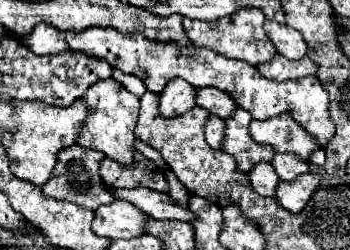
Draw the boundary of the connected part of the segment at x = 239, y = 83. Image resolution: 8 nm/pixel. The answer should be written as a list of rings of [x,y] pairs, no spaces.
[[[40,24],[22,42],[40,56],[58,54],[64,50],[84,50],[88,54],[96,54],[98,58],[108,60],[108,64],[112,64],[114,68],[138,76],[146,84],[146,88],[156,94],[164,90],[168,80],[180,76],[196,88],[214,86],[218,90],[228,92],[238,102],[238,106],[248,110],[256,120],[266,120],[276,114],[290,112],[298,124],[302,124],[314,138],[318,138],[322,146],[328,144],[334,132],[334,124],[328,114],[328,92],[320,86],[320,80],[316,76],[274,82],[260,76],[260,72],[254,66],[248,66],[248,62],[224,58],[208,48],[176,50],[176,46],[168,46],[162,42],[148,42],[148,38],[140,38],[140,34],[122,34],[114,28],[88,28],[80,32],[62,32],[56,30],[54,26]]]

